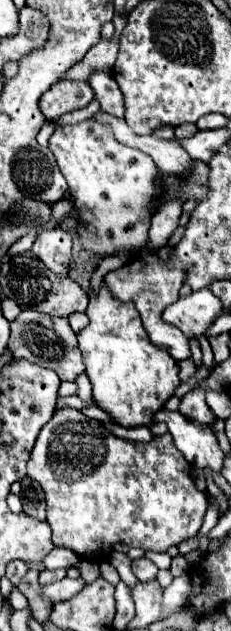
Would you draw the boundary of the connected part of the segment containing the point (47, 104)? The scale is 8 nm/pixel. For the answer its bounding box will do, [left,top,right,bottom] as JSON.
[39,82,93,122]

